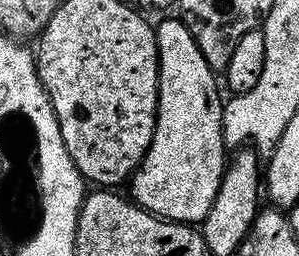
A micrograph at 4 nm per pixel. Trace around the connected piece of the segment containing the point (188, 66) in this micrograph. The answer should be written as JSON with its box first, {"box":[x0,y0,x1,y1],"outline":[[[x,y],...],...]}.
{"box":[130,16,225,223],"outline":[[[178,16],[154,26],[157,55],[159,56],[159,113],[155,117],[155,134],[151,146],[143,157],[143,163],[130,178],[130,196],[136,205],[156,213],[166,221],[184,223],[206,222],[209,211],[217,199],[217,191],[223,182],[225,160],[223,161],[223,111],[224,98],[219,98],[219,89],[215,86],[216,70],[209,67],[197,39],[189,27]]]}

